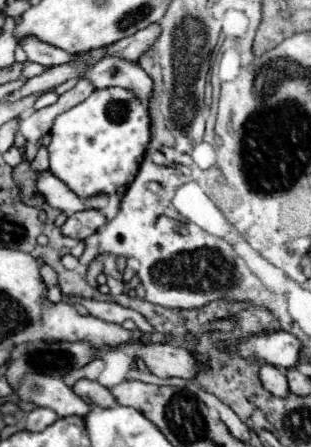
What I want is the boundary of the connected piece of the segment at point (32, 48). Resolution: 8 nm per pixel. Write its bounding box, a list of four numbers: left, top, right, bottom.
[19,40,71,66]

